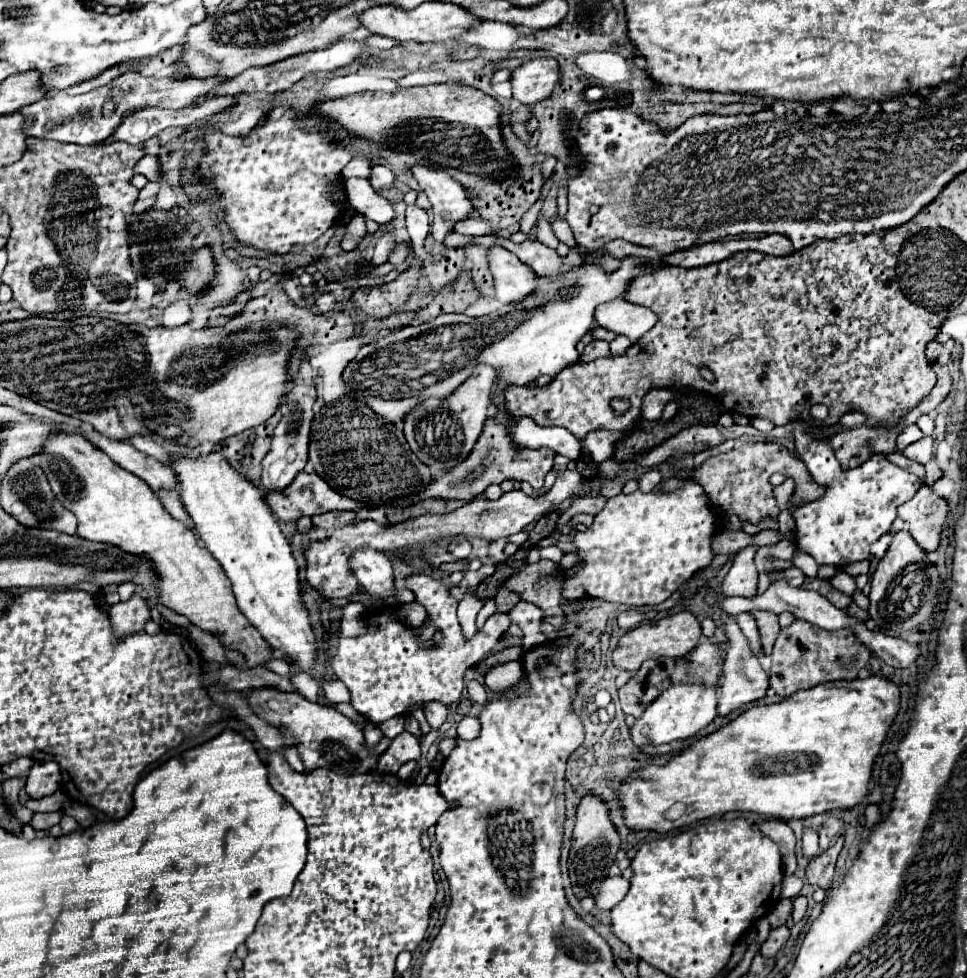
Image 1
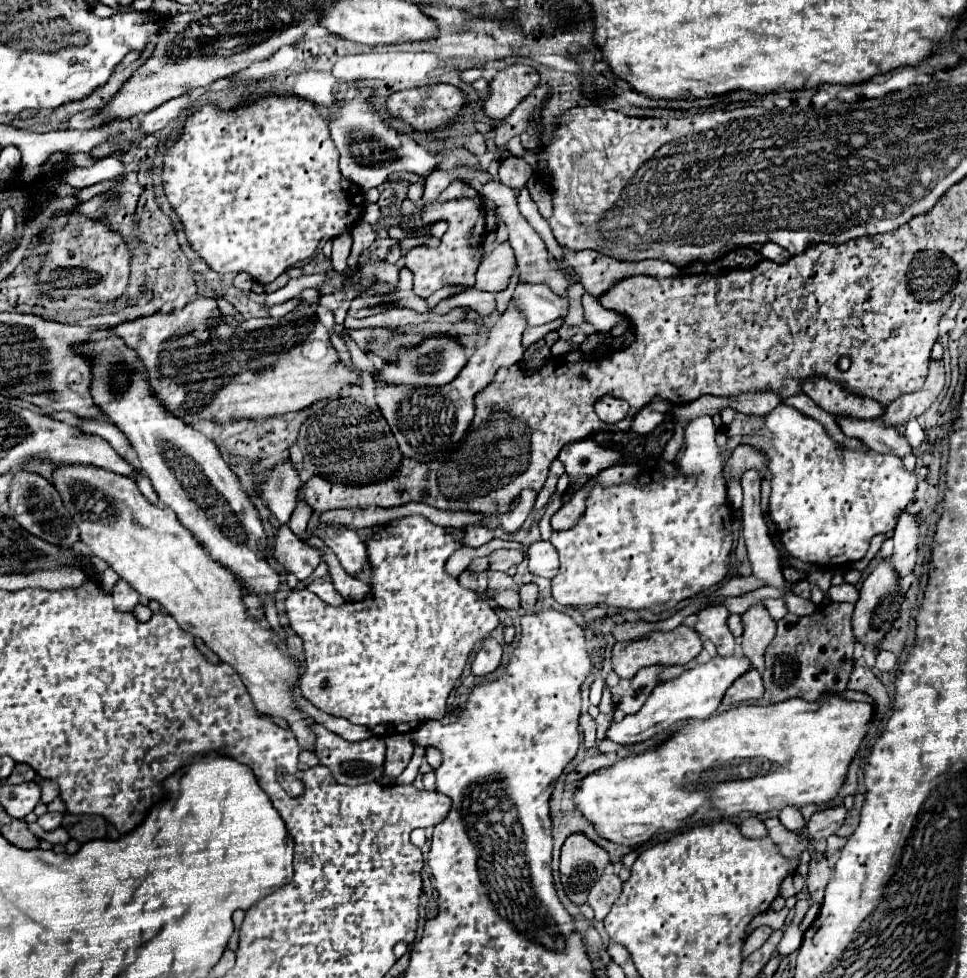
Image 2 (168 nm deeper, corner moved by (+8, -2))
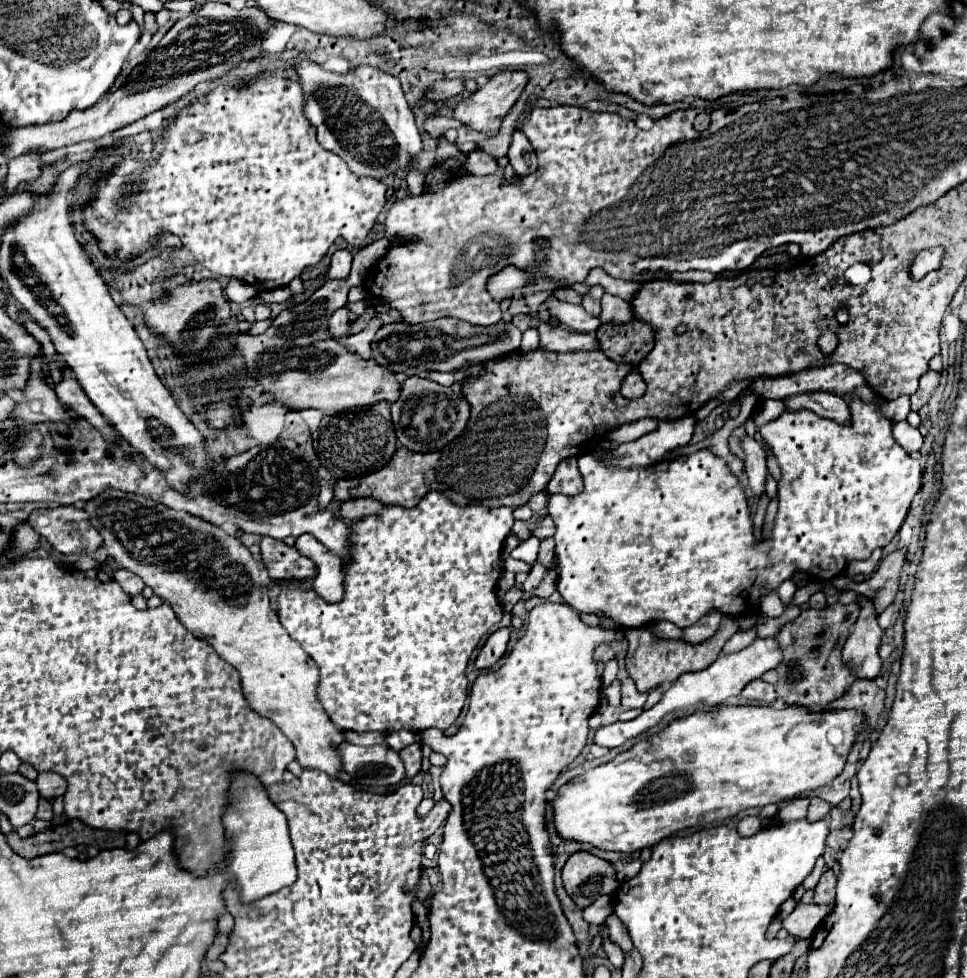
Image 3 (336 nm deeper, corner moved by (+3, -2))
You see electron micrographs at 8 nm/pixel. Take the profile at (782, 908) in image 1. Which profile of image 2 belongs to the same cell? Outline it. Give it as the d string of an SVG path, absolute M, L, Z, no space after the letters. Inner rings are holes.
M758 927L752 931L752 935L746 939L746 945L744 945L744 957L748 957L750 953L754 953L758 947L764 945L764 941L770 937L772 929L770 927Z

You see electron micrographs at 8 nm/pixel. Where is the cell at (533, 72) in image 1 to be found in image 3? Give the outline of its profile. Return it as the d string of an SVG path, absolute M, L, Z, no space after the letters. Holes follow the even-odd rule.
M499 71L495 73L481 89L477 89L471 97L467 97L465 101L461 101L455 109L455 119L463 121L465 125L469 125L475 131L485 133L487 137L495 137L499 133L501 121L505 119L505 115L511 111L511 107L517 103L519 95L523 93L525 85L529 81L529 75L525 71Z

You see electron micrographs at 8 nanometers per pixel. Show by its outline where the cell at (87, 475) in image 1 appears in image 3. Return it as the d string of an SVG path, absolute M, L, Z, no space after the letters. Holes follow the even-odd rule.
M107 489L107 493L99 493L99 497L93 497L89 503L85 503L85 513L89 515L91 525L99 529L99 535L103 537L103 549L109 553L109 557L123 569L139 575L155 595L173 607L179 621L195 637L207 639L219 657L239 671L243 693L247 695L251 709L263 717L269 717L289 737L301 767L321 769L335 777L341 771L337 745L343 741L343 733L327 717L315 695L319 681L317 663L301 649L297 641L289 637L289 633L279 623L277 613L269 605L267 587L271 577L267 575L265 565L257 561L243 543L227 535L221 527L215 527L187 511L169 509L135 493L119 493L119 489Z

